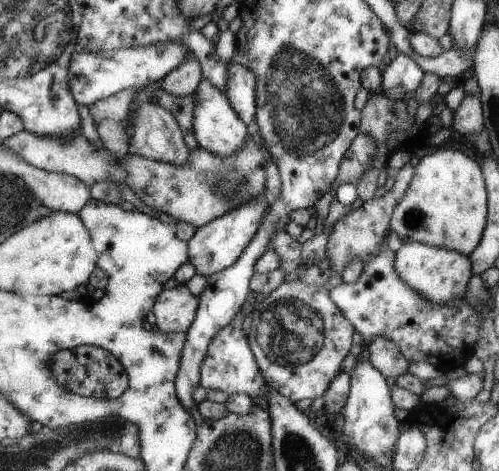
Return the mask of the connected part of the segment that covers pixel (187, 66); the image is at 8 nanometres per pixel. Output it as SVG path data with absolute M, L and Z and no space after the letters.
M185 60L164 79L161 88L176 97L194 95L203 80L203 71L198 60Z

